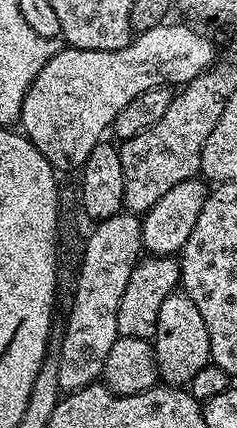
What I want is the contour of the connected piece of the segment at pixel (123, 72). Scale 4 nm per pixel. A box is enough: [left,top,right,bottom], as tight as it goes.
[19,24,219,171]

